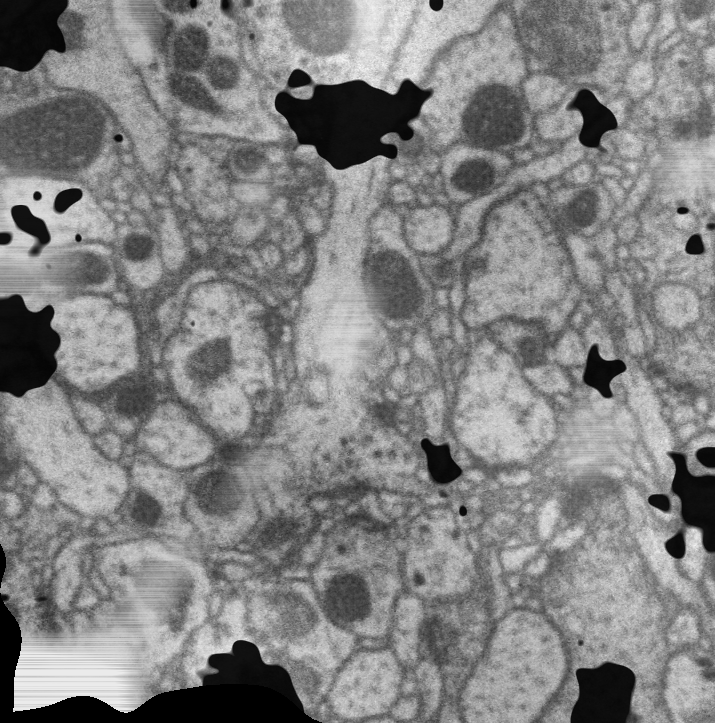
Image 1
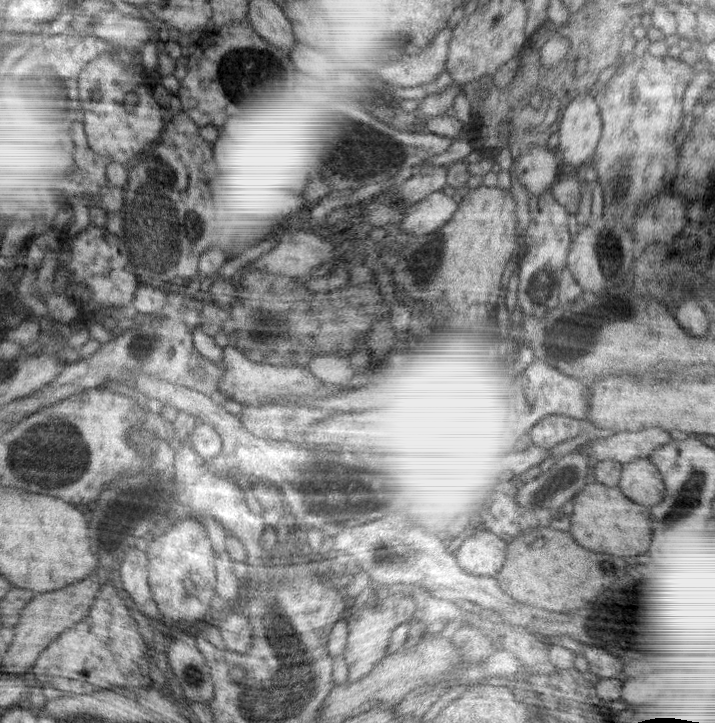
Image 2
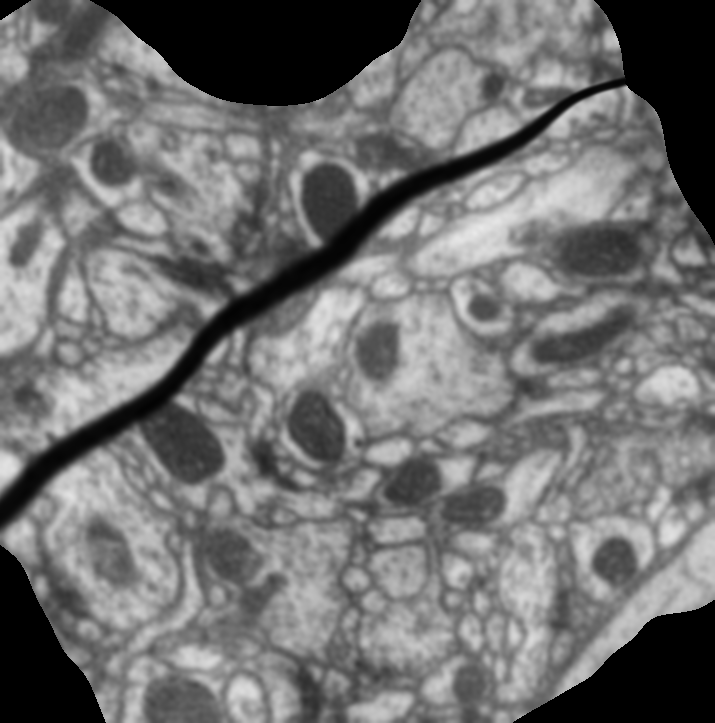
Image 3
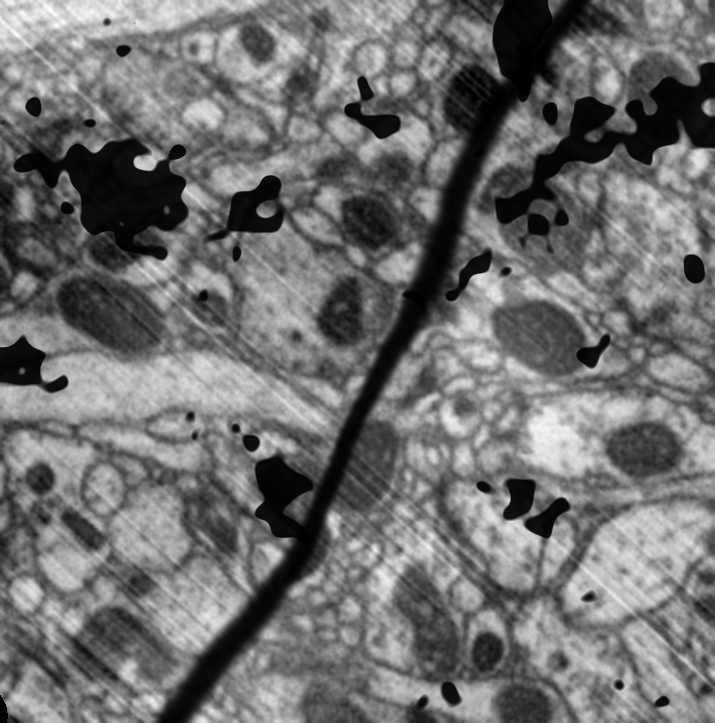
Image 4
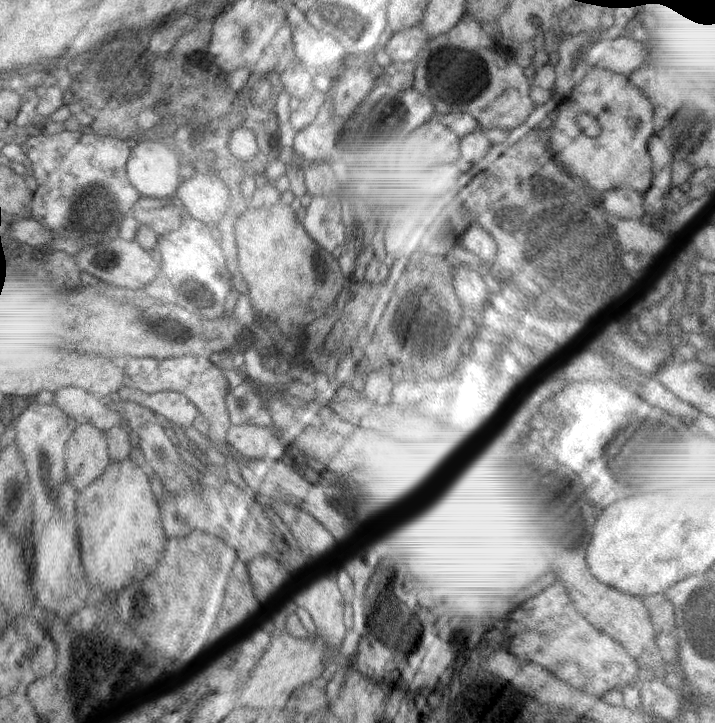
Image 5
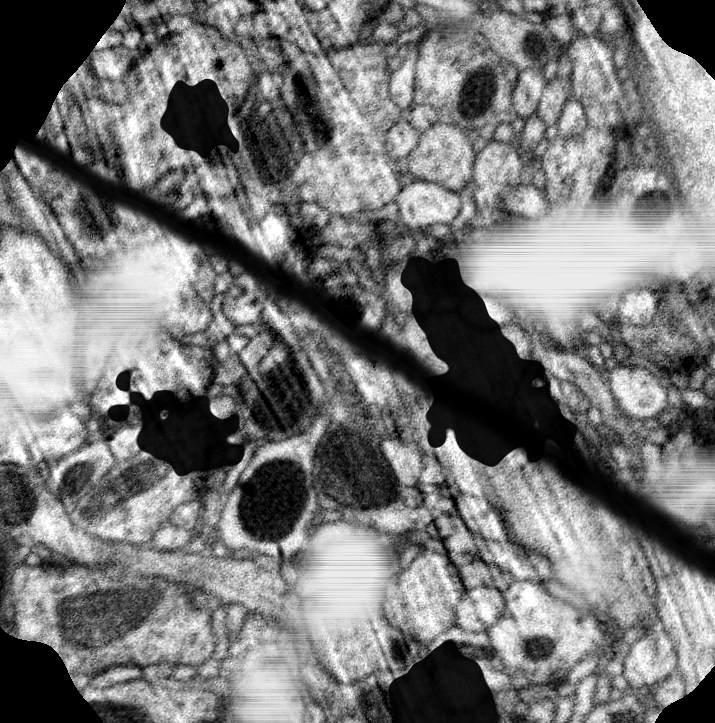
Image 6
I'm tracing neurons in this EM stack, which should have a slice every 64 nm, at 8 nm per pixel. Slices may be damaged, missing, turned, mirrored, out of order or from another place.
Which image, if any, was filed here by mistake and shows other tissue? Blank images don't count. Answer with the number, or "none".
1

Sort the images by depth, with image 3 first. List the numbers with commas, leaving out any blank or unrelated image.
3, 6, 4, 2, 5

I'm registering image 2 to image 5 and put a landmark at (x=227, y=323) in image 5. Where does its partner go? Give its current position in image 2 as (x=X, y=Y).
(x=519, y=310)

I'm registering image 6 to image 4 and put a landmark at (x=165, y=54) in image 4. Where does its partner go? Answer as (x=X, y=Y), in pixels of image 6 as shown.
(x=703, y=286)

